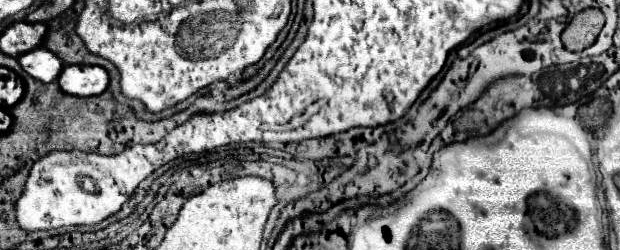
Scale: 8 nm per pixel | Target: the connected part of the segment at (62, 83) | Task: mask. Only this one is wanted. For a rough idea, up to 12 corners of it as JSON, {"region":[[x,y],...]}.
{"region":[[66,66],[64,94],[96,96],[108,86],[100,66]]}

